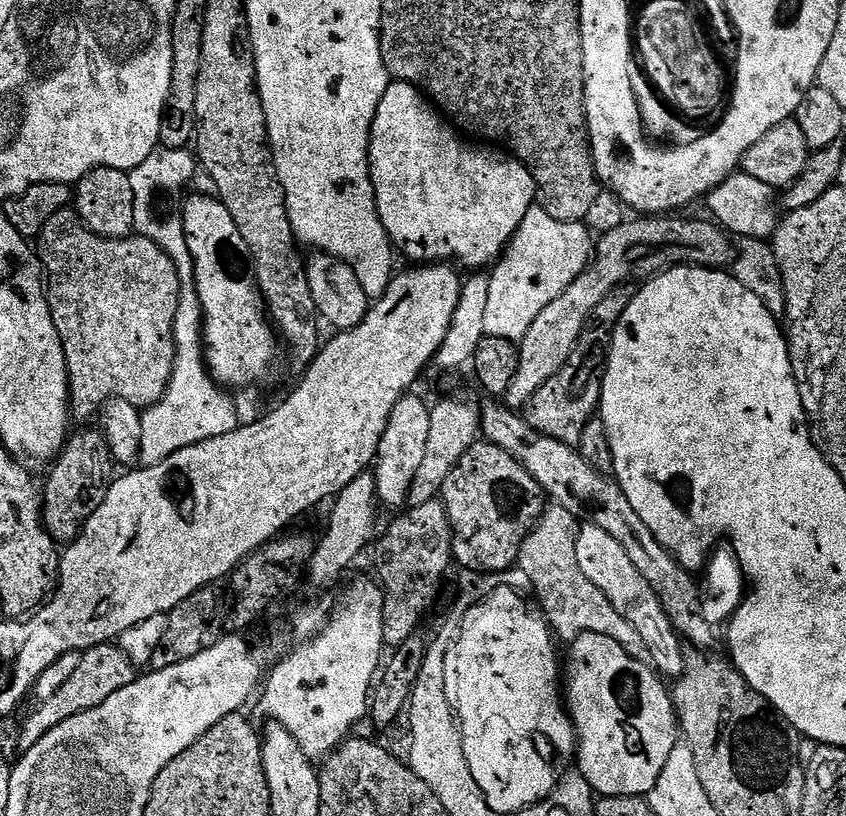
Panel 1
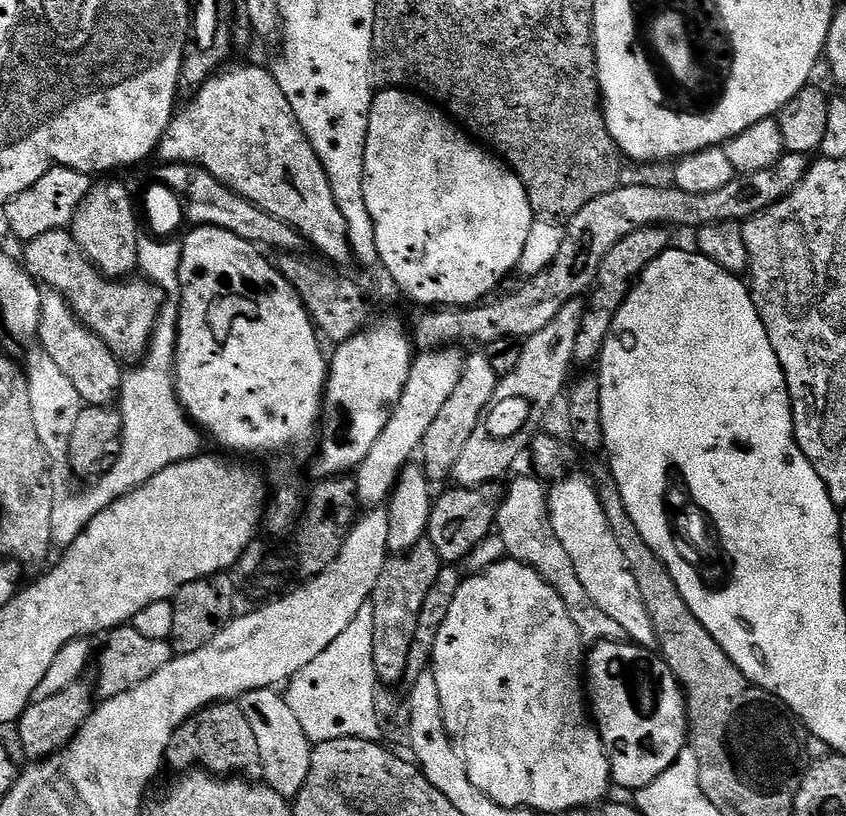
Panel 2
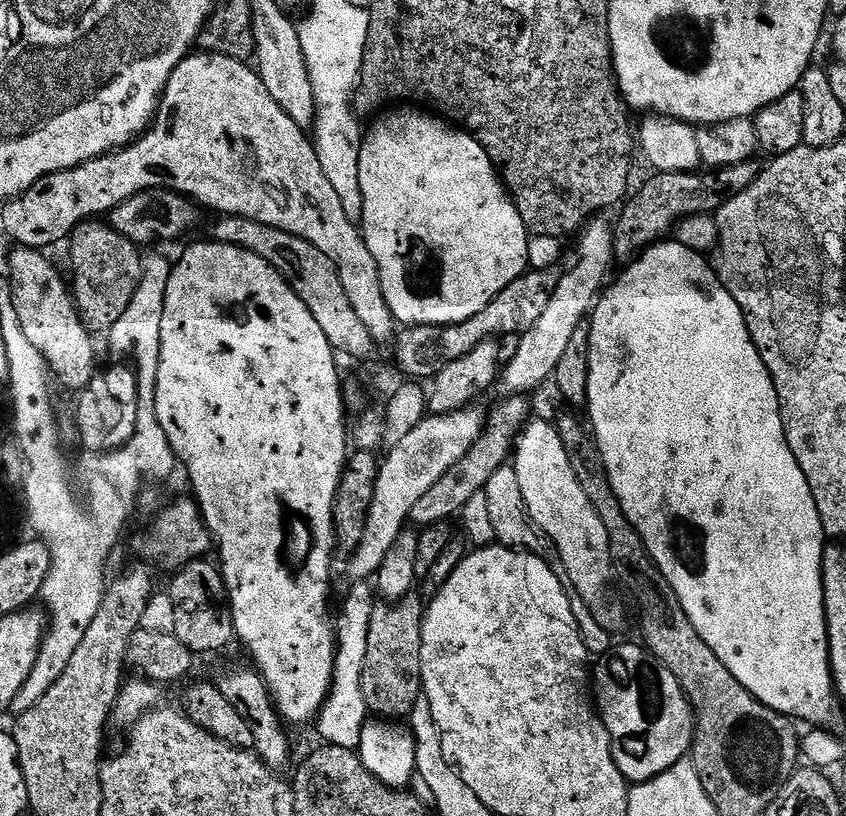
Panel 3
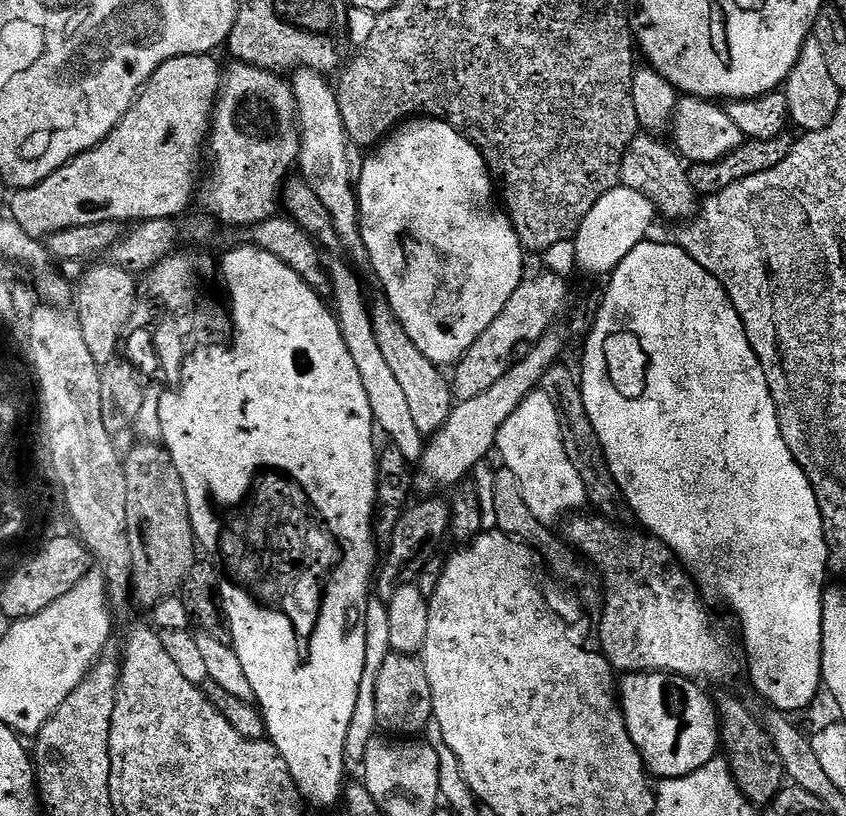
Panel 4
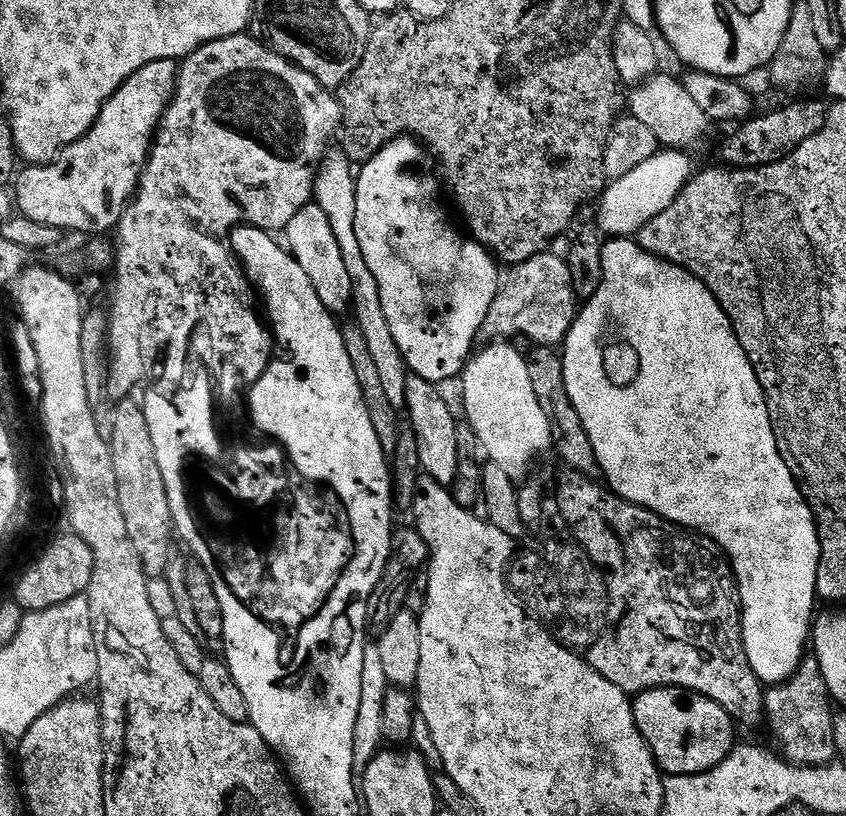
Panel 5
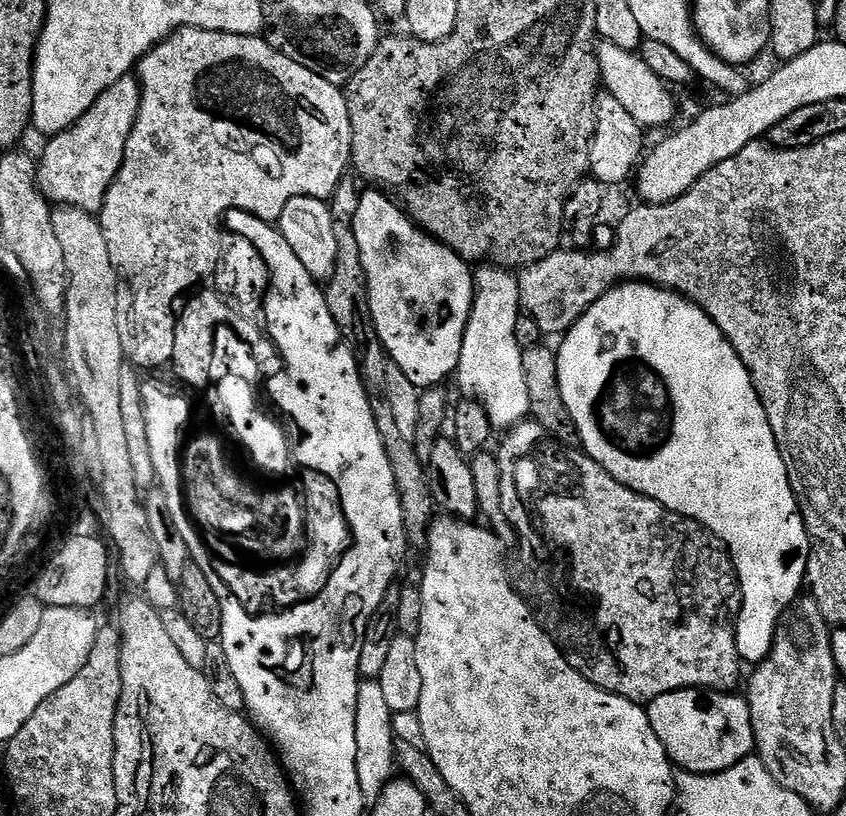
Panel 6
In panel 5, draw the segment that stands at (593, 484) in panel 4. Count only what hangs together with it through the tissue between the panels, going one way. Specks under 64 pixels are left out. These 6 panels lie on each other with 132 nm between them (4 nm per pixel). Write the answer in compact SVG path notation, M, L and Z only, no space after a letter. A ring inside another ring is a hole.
M540 346L527 357L530 370L530 382L534 382L534 394L538 394L538 402L542 402L542 410L546 410L552 421L552 442L554 452L565 460L567 467L574 472L581 472L583 476L593 478L601 475L600 463L594 454L594 446L590 446L590 434L586 434L586 426L582 426L582 418L578 418L578 410L574 410L574 402L570 402L570 394L566 394L566 378L564 377L564 357L555 347Z

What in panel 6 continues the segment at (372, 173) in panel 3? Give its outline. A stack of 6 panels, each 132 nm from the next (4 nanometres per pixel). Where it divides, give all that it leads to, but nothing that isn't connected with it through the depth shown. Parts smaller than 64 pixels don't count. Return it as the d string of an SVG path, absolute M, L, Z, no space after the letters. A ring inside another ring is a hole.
M372 190L360 200L356 217L351 217L352 229L356 231L362 262L368 279L368 297L376 333L384 343L391 363L401 365L407 376L414 377L417 385L440 386L460 367L462 342L468 319L472 313L472 299L476 297L474 272L469 261L463 260L454 250L435 240L422 228L417 228L399 203L387 200L385 193ZM400 340L424 340L424 356L416 344L400 344Z

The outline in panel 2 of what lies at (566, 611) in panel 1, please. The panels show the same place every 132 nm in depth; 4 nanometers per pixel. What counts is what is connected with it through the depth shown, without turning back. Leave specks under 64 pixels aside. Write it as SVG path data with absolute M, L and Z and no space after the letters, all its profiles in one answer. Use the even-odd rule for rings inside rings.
M535 475L520 476L509 486L508 493L499 501L494 528L505 543L507 555L533 568L560 595L570 618L580 627L585 637L600 636L596 638L604 642L619 641L624 636L622 626L618 626L618 622L602 614L582 590L582 584L578 582L577 575L574 574L570 558L566 550L562 550L562 542L558 542L558 538L552 532L548 521L546 490L539 483L541 484L541 481Z

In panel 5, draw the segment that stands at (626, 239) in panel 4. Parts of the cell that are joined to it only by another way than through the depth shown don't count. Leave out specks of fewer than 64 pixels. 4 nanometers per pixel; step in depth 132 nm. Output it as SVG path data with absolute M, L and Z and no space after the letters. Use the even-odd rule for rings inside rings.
M661 150L646 162L630 170L620 180L613 180L603 189L604 201L598 207L601 233L612 238L632 238L658 214L675 202L692 180L692 160L684 150ZM609 232L609 233L608 233Z

